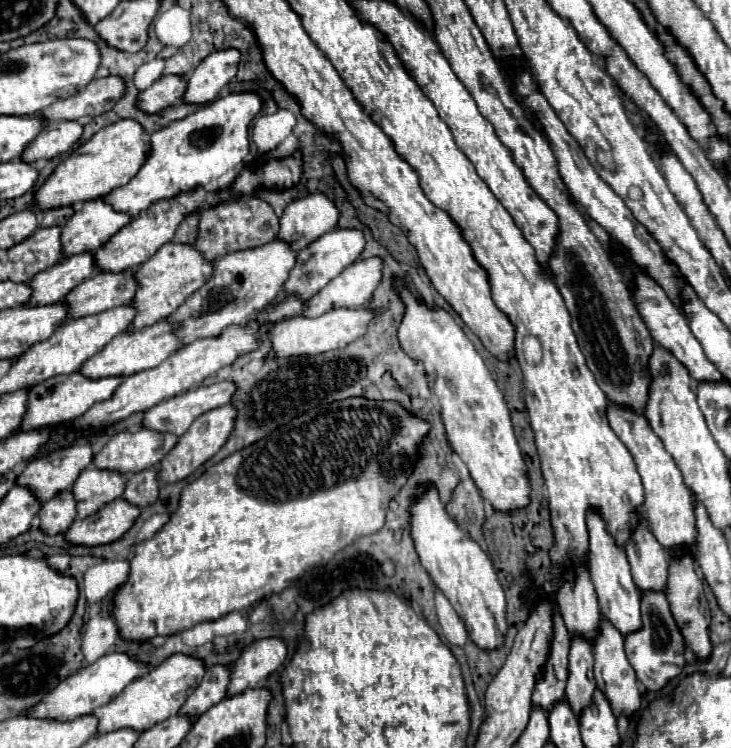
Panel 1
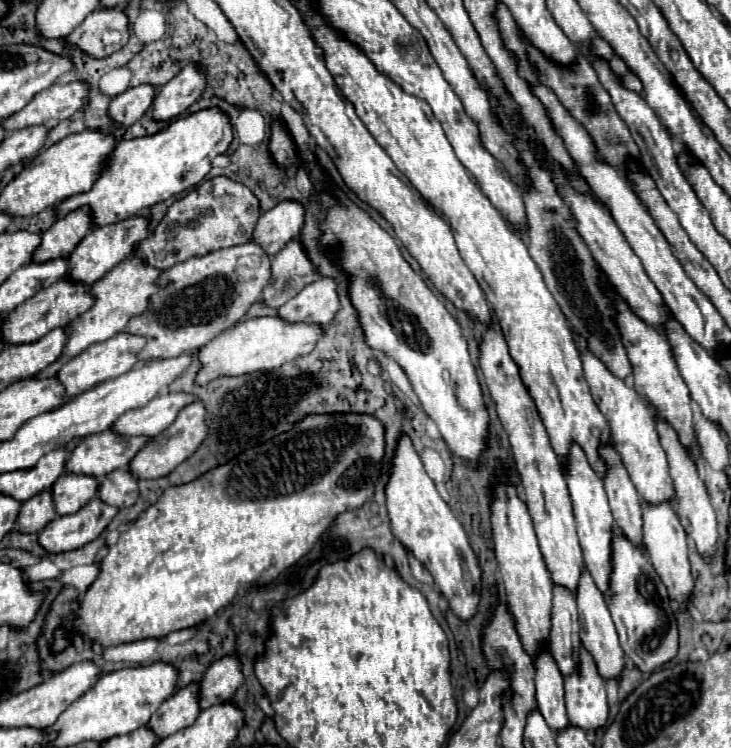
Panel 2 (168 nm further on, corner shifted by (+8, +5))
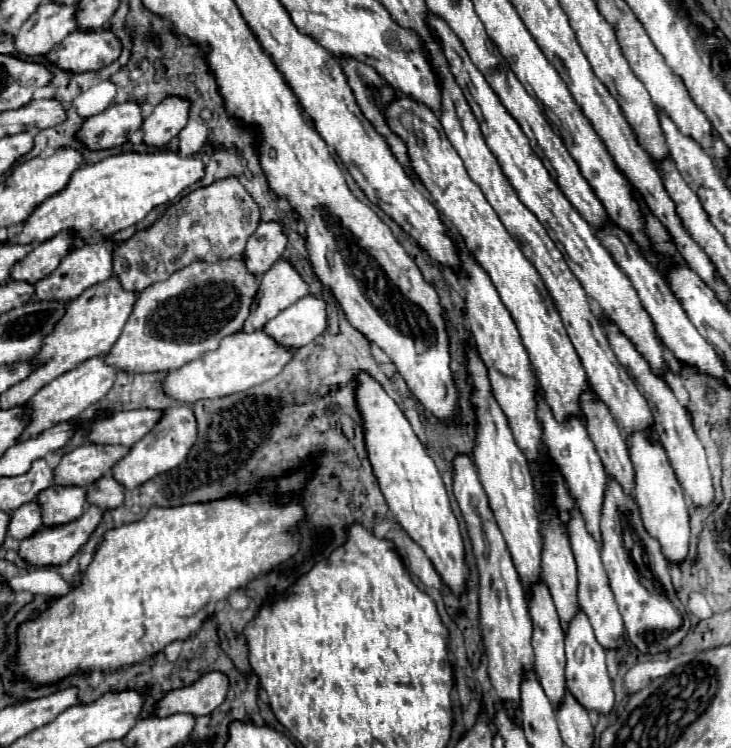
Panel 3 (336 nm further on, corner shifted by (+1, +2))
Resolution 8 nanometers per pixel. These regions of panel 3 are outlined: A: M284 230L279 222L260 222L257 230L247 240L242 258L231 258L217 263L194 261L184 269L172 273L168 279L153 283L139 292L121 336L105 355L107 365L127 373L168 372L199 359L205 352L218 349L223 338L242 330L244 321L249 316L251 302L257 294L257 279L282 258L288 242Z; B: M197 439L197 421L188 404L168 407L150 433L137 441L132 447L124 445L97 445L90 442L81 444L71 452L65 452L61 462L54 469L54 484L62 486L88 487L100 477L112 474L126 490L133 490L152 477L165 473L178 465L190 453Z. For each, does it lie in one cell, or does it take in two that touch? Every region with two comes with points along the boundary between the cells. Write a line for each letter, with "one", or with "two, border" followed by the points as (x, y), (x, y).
A: two, border (241, 258), (244, 260), (245, 267), (256, 279)
B: two, border (130, 448), (109, 471), (110, 473)

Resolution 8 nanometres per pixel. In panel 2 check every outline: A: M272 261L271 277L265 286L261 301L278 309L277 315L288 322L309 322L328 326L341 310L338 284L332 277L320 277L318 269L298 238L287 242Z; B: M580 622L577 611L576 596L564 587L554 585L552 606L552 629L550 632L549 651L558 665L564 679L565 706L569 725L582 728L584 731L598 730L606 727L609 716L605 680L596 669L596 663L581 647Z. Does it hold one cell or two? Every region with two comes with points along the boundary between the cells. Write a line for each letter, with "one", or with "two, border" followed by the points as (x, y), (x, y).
A: two, border (321, 277), (308, 283), (299, 292), (276, 308)
B: two, border (580, 646), (579, 660), (575, 670), (565, 679)

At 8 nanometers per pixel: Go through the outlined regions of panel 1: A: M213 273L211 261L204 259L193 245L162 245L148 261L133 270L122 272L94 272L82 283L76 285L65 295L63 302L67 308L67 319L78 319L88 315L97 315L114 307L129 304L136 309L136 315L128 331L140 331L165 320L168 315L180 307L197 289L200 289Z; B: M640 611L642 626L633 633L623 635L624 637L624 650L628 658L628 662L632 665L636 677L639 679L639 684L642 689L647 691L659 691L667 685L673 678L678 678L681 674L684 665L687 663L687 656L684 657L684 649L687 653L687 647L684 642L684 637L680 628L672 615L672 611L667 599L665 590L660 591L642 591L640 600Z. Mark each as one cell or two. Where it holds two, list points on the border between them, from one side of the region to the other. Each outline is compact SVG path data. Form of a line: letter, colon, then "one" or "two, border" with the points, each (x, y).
A: two, border (133, 270), (133, 279), (137, 286), (129, 303)
B: one

